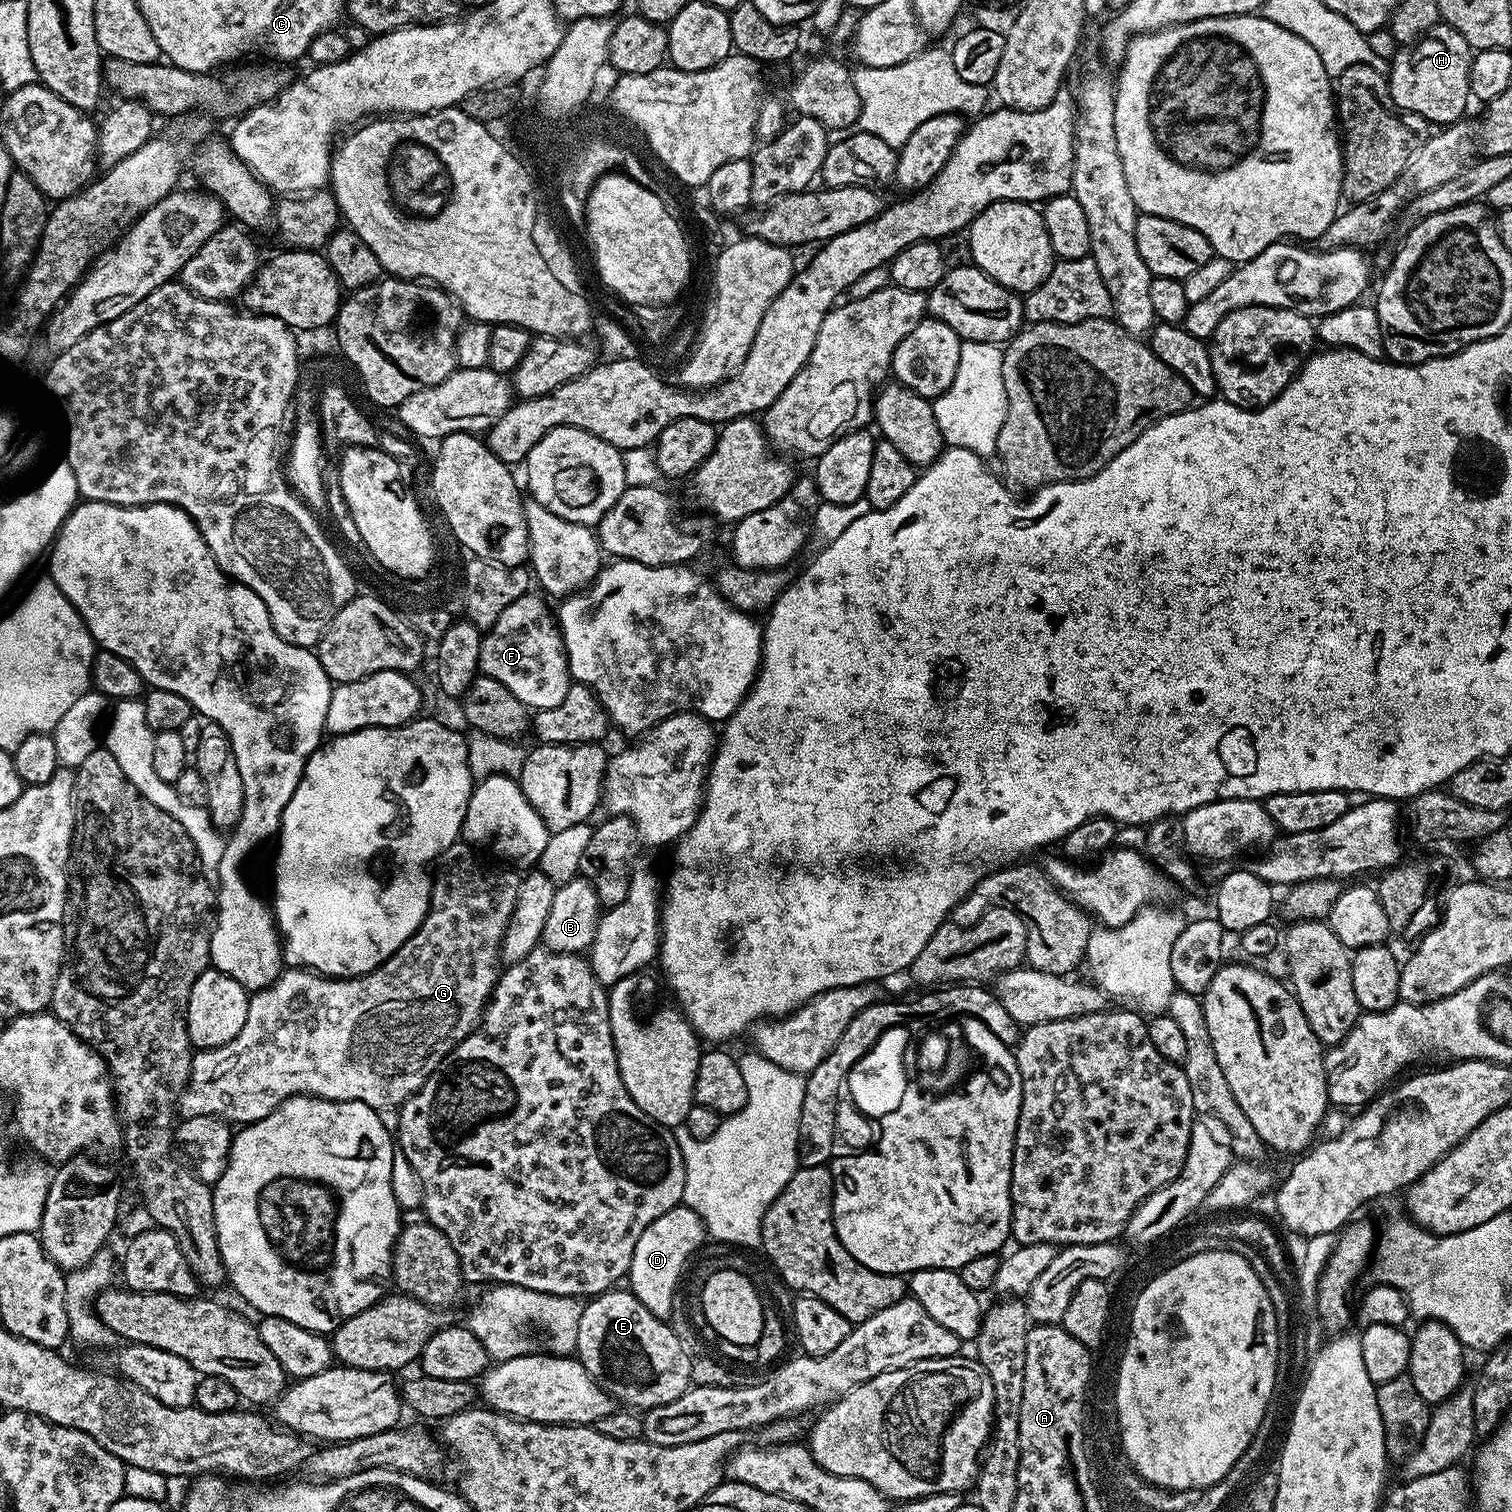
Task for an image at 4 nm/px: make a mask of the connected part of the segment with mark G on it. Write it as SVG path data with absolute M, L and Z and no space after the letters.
M463 842L453 843L435 869L434 879L430 884L430 899L426 918L420 921L420 925L415 928L412 935L405 939L404 945L385 964L375 968L373 972L351 978L333 978L322 976L319 972L313 972L306 968L289 967L287 970L281 971L280 977L269 988L262 988L258 992L251 993L248 997L249 1009L246 1013L246 1022L242 1026L242 1030L239 1030L238 1036L231 1038L230 1042L226 1042L225 1045L197 1051L193 1055L188 1085L184 1088L183 1094L180 1095L179 1115L183 1118L216 1116L220 1120L228 1121L233 1126L243 1126L266 1118L283 1100L289 1100L291 1096L320 1096L323 1100L357 1100L358 1102L366 1102L366 1106L377 1110L399 1109L405 1100L409 1100L424 1085L429 1074L476 1029L480 1017L484 1014L488 998L492 994L492 988L497 982L498 973L502 968L500 943L504 937L506 926L510 922L510 914L514 914L514 906L518 902L521 877L507 872L504 869L507 867L497 866L487 859L484 861L479 860L479 858L484 859L477 855L469 845Z

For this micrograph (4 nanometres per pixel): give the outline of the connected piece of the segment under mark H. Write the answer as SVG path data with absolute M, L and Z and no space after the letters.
M1443 22L1434 25L1415 44L1397 47L1396 54L1392 57L1386 73L1390 86L1390 98L1394 98L1394 102L1398 102L1398 106L1402 106L1402 110L1418 114L1428 121L1429 125L1447 126L1457 123L1463 117L1460 115L1467 110L1468 100L1470 101L1472 96L1470 66L1473 55L1474 50L1468 45L1466 38L1462 38L1462 34L1458 34L1458 30L1454 30L1449 24Z

